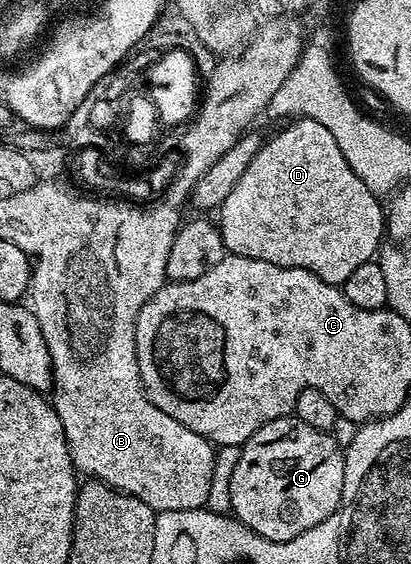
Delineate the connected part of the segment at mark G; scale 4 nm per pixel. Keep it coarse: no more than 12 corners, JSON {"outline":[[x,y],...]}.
{"outline":[[293,414],[242,444],[233,518],[292,541],[340,505],[346,456]]}

